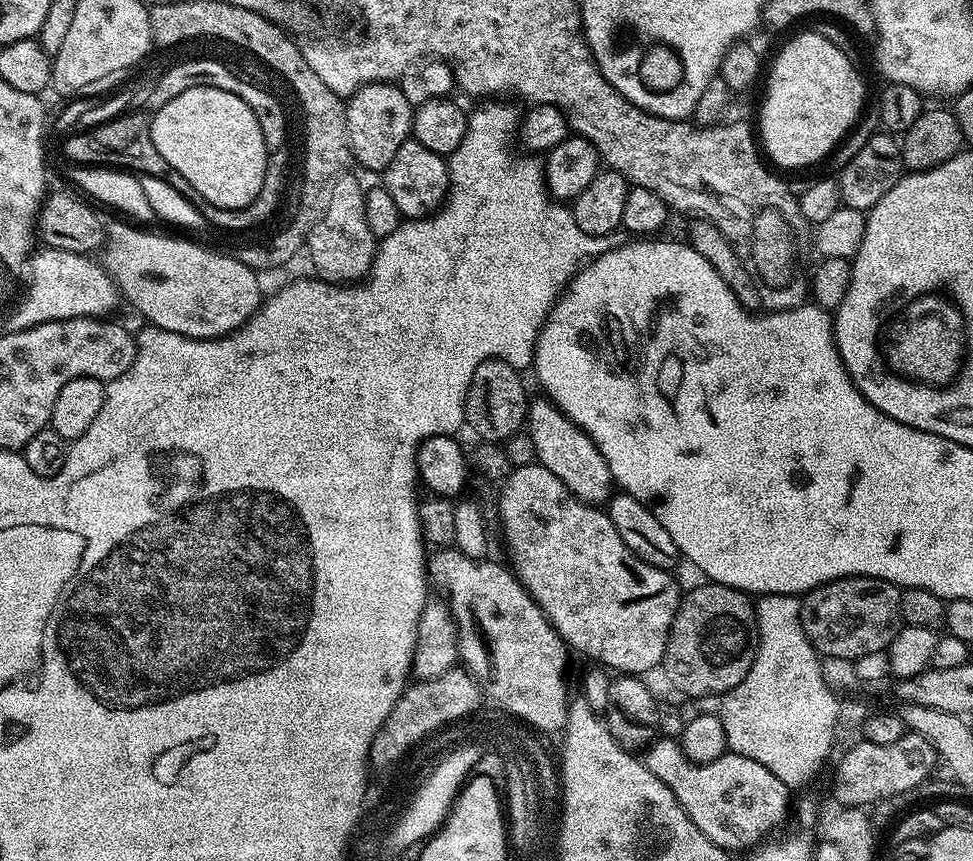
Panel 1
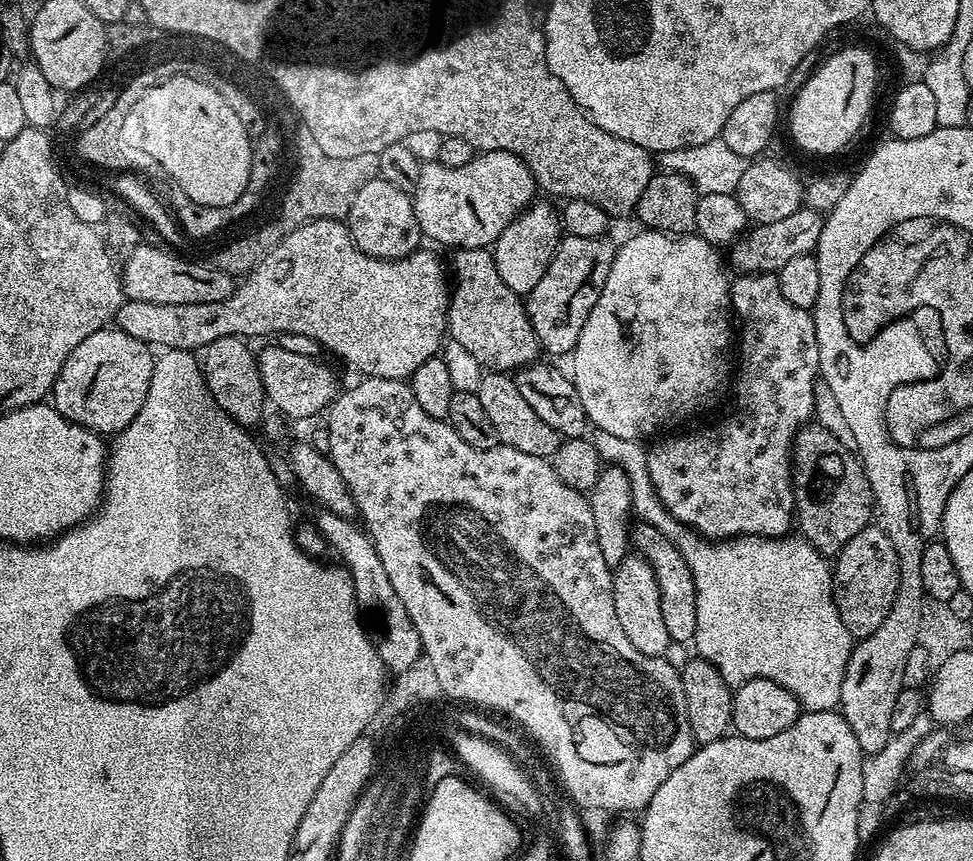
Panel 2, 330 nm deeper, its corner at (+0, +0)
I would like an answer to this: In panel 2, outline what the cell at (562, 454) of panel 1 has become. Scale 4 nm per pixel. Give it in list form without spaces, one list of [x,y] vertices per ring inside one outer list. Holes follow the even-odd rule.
[[[461,248],[450,260],[454,273],[454,287],[448,307],[448,332],[485,369],[494,372],[515,373],[528,364],[537,363],[542,349],[530,326],[525,301],[498,274],[494,258],[487,248]]]

